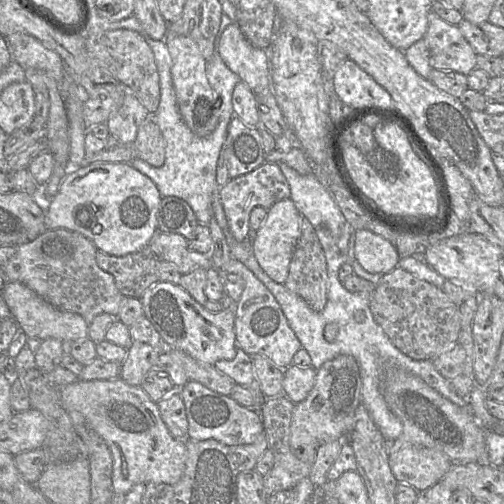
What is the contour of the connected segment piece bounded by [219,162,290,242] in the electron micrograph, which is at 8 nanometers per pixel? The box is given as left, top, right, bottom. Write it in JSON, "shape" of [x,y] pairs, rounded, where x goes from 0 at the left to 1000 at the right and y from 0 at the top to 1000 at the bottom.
{"shape":[[[528,323],[502,339],[456,355],[435,373],[435,397],[440,405],[452,450],[460,468],[474,480],[498,470],[494,448],[496,423],[506,411],[534,415],[546,403],[575,393],[573,363],[550,323]]]}

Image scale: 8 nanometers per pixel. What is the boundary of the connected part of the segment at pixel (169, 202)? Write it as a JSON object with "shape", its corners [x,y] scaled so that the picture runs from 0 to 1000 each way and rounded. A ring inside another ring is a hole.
{"shape":[[[349,389],[321,393],[312,423],[317,460],[349,462],[375,474],[393,442],[385,419],[367,397]]]}

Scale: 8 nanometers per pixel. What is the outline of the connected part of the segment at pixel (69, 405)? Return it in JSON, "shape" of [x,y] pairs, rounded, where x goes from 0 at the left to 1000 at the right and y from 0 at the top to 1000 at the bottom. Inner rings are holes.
{"shape":[[[238,748],[220,754],[169,756],[155,750],[147,760],[113,770],[125,810],[159,817],[179,849],[212,881],[222,905],[222,962],[226,980],[250,980],[270,960],[349,960],[363,944],[369,915],[369,879],[341,865],[323,837],[312,800],[304,798],[280,766],[260,766]]]}

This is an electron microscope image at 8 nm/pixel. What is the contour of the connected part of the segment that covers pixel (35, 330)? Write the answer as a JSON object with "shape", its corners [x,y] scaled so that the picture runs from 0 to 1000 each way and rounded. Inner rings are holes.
{"shape":[[[14,558],[2,591],[10,597],[24,629],[34,639],[38,657],[50,661],[56,671],[75,671],[81,677],[95,671],[145,677],[175,669],[177,643],[161,625],[111,611],[40,560]]]}

